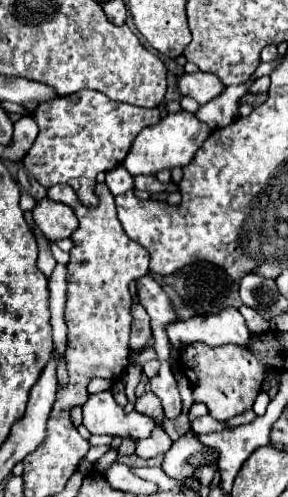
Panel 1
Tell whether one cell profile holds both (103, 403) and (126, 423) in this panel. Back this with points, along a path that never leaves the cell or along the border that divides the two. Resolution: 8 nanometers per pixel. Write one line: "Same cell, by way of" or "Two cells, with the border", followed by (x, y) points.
Same cell, by way of (111, 419)

